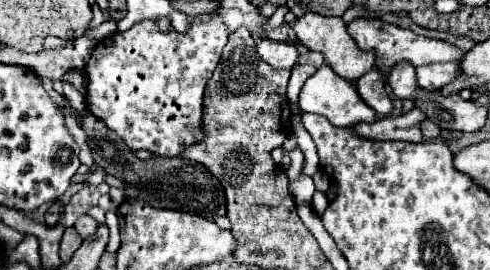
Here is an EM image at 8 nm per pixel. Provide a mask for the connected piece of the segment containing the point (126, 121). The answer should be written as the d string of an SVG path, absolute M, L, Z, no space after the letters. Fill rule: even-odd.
M189 16L189 22L191 24L187 28L187 34L177 32L175 28L169 28L169 32L161 32L157 20L143 18L133 24L133 28L101 40L95 46L89 62L85 64L87 108L113 132L117 132L117 136L131 150L143 148L161 158L175 158L181 156L187 146L197 144L205 138L205 132L201 128L203 90L221 58L221 50L227 44L229 30L223 24L221 16Z

